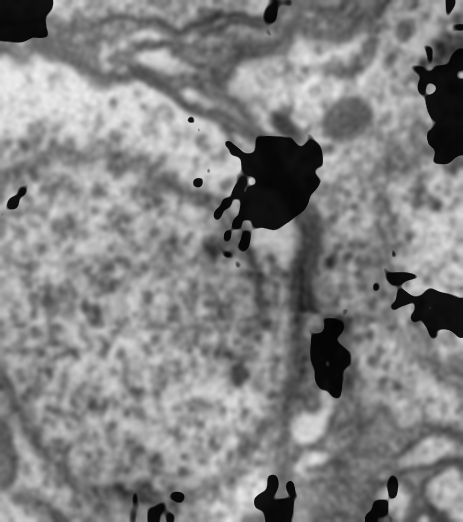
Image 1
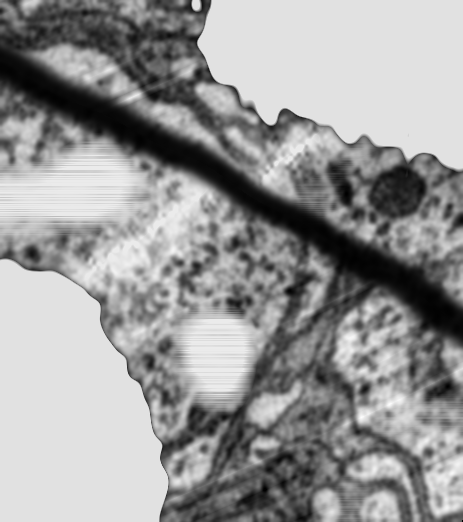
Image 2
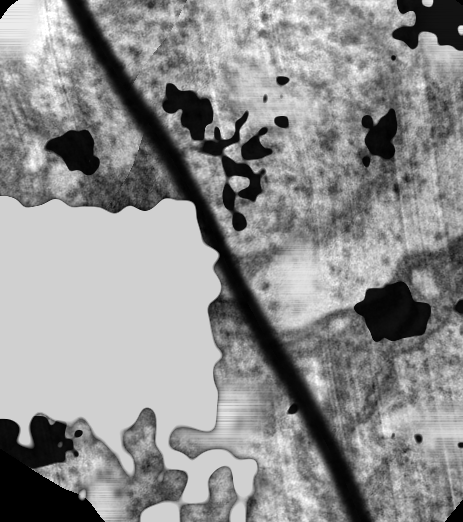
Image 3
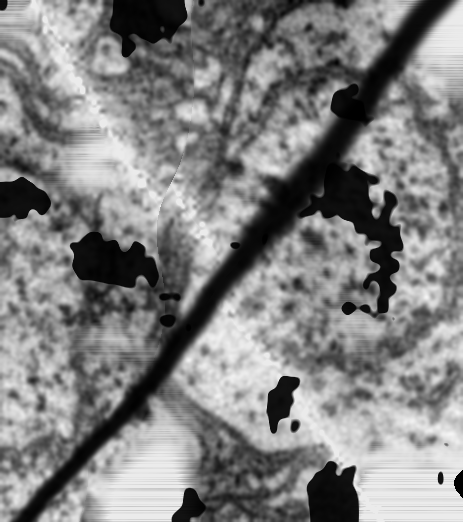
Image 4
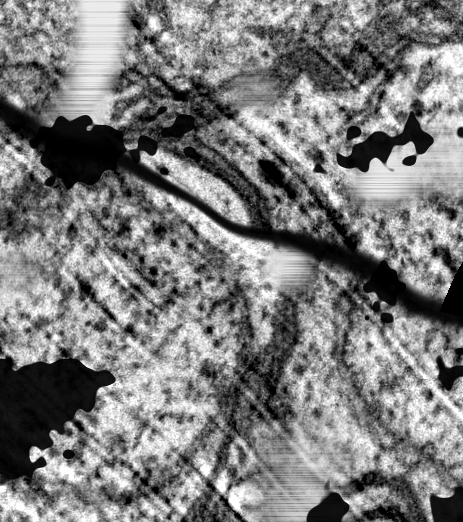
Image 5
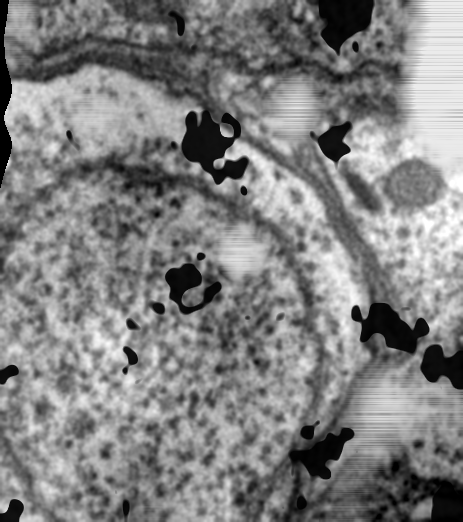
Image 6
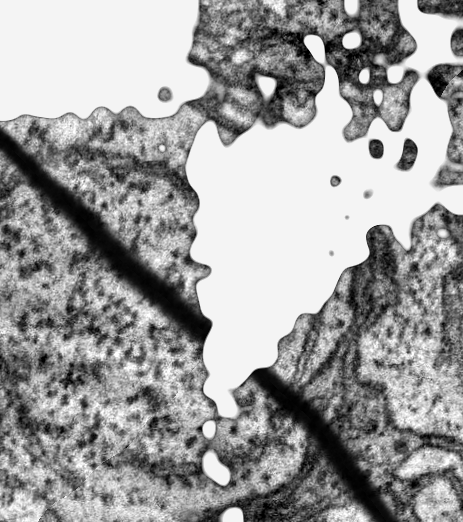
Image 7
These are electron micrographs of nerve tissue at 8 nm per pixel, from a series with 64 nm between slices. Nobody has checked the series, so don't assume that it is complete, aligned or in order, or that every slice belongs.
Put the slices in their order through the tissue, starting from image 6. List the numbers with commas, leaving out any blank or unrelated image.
6, 7, 2, 1, 3, 4, 5

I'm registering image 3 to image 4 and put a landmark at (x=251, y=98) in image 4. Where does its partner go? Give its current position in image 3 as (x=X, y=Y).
(x=78, y=125)

